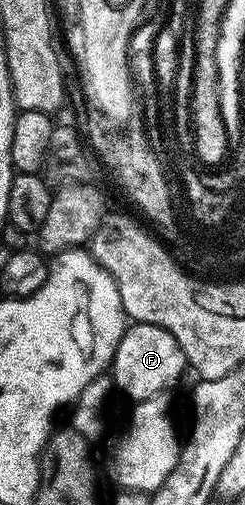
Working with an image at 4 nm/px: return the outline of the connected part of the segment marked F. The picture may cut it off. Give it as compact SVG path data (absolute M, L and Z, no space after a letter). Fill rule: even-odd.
M128 324L123 333L121 343L117 347L115 357L109 366L110 376L113 378L116 390L120 394L131 397L132 402L144 401L158 393L166 393L179 381L183 369L188 368L185 355L173 339L169 331L156 325Z

